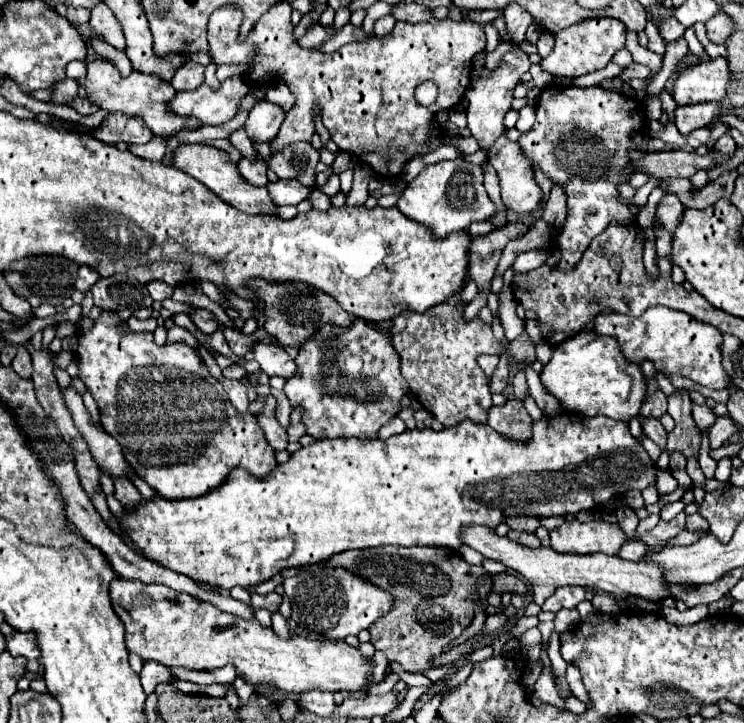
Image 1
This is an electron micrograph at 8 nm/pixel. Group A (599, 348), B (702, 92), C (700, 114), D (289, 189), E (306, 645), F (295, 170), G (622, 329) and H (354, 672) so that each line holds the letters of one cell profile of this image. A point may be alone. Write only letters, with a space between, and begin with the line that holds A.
A
B
C
D
E H
F
G

